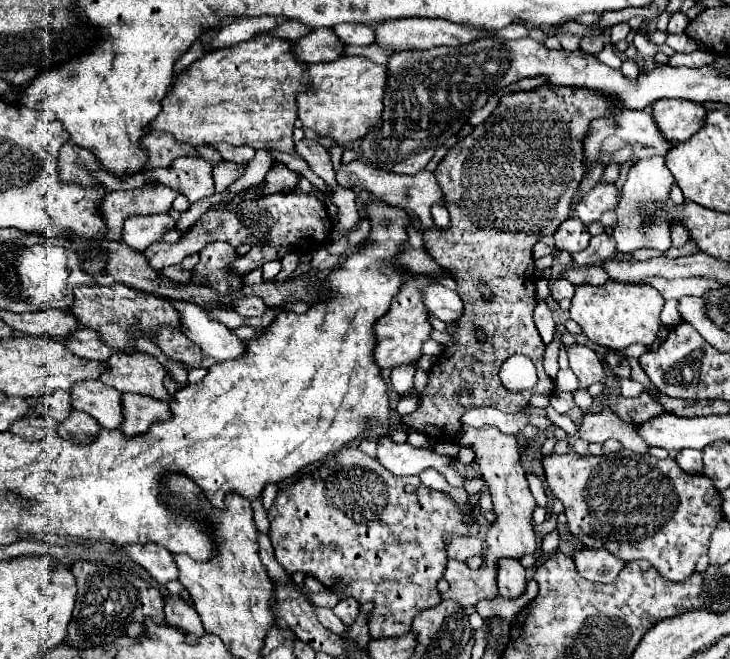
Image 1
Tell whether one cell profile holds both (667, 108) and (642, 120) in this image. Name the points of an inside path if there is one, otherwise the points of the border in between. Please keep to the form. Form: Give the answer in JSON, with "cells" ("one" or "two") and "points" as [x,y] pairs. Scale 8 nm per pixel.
{"cells":"two","points":[[649,108],[654,118],[654,123],[659,127],[660,133],[673,144]]}

